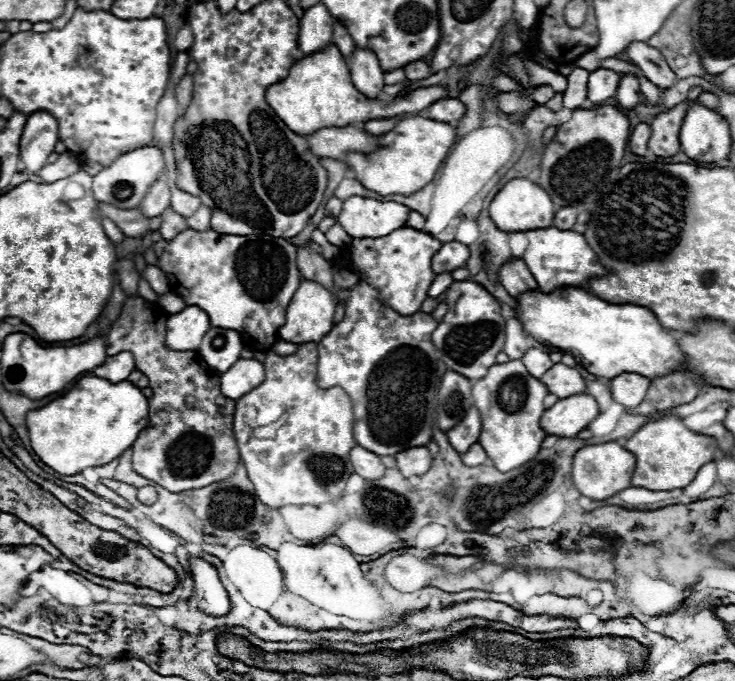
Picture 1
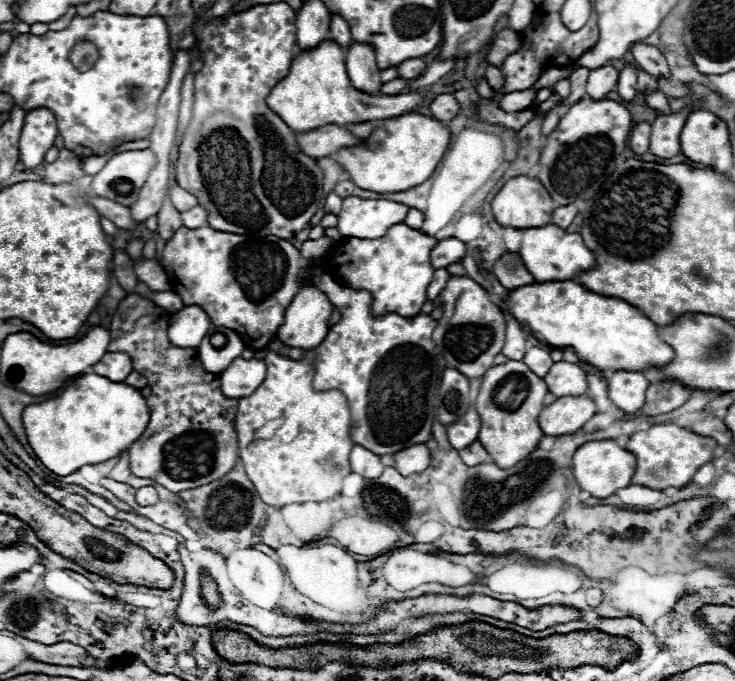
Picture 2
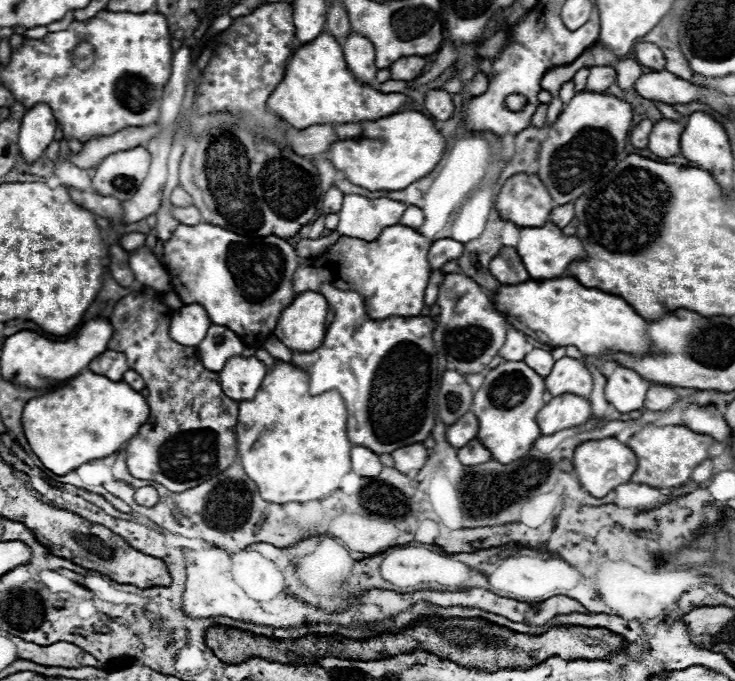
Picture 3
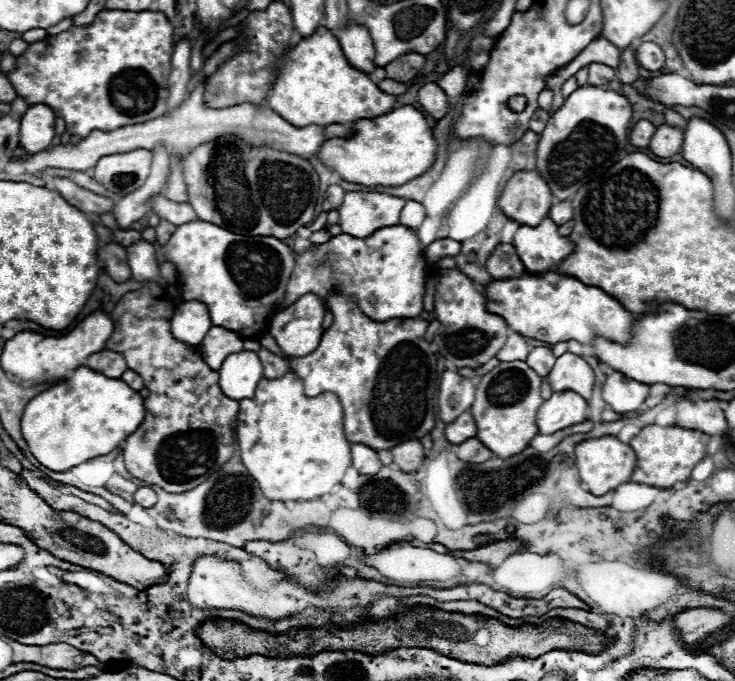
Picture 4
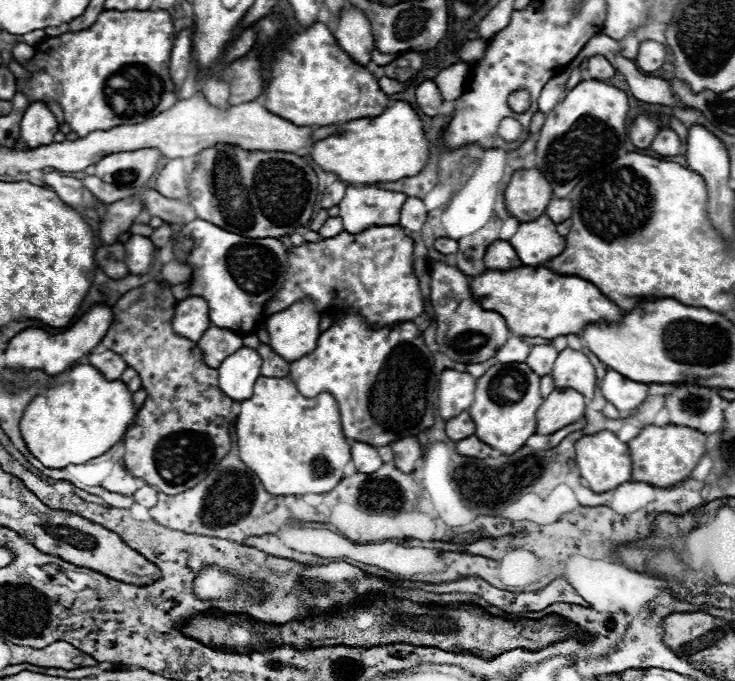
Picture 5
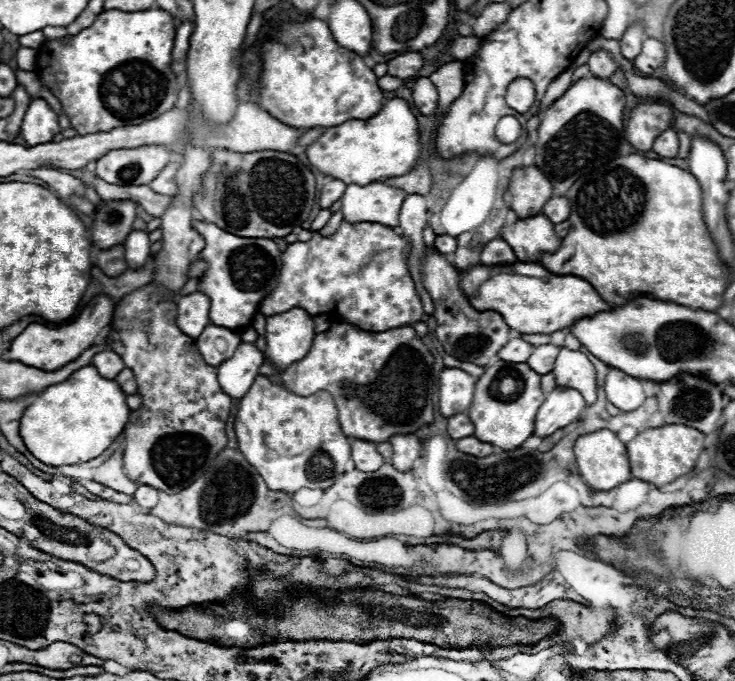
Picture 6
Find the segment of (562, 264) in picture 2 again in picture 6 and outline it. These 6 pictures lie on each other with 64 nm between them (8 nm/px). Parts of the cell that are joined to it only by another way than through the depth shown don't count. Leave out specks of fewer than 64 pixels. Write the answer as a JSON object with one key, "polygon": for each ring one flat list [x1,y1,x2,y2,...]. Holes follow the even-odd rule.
{"polygon":[[542,214,516,220,510,228,502,230,502,238,512,246,520,262,538,262,542,252,552,252,560,246,554,224]]}

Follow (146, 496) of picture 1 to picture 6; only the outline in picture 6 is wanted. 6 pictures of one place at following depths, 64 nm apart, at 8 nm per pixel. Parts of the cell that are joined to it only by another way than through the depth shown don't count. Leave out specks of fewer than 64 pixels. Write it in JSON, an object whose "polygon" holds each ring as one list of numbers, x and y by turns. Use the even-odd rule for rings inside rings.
{"polygon":[[140,486,134,494,132,494,132,500,136,504,140,504,142,508,154,508,158,504,158,490,152,488,152,486]]}

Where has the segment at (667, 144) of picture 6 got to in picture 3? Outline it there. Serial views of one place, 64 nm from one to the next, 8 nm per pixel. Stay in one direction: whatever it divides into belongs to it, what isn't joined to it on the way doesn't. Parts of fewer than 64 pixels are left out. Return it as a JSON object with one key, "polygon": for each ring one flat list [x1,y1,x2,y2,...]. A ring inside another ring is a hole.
{"polygon":[[660,120,654,124,654,130,650,134,650,152,660,158,672,158,680,154,680,136,684,132,684,124,672,122,672,120]]}

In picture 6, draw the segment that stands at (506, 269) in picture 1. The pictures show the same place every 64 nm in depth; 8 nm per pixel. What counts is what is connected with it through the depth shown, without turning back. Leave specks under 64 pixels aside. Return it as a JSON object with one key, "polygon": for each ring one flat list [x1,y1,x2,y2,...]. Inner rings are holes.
{"polygon":[[494,238,482,250,482,264,486,264,486,266,512,264,512,262,516,262,516,256,514,256,512,248,502,238]]}

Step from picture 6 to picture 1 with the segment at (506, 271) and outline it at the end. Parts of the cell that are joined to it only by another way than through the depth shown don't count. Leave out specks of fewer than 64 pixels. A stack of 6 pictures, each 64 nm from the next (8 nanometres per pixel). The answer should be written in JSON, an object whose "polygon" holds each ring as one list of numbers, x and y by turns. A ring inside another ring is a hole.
{"polygon":[[562,286,548,294,542,290,522,292,516,296,516,302,518,320,524,324,526,332,542,344,550,344,572,354,578,364,586,366,586,370,600,378,610,380,624,372,654,378,676,372,684,362,684,354,676,346,674,332,662,328,648,308,612,304,574,286]]}

